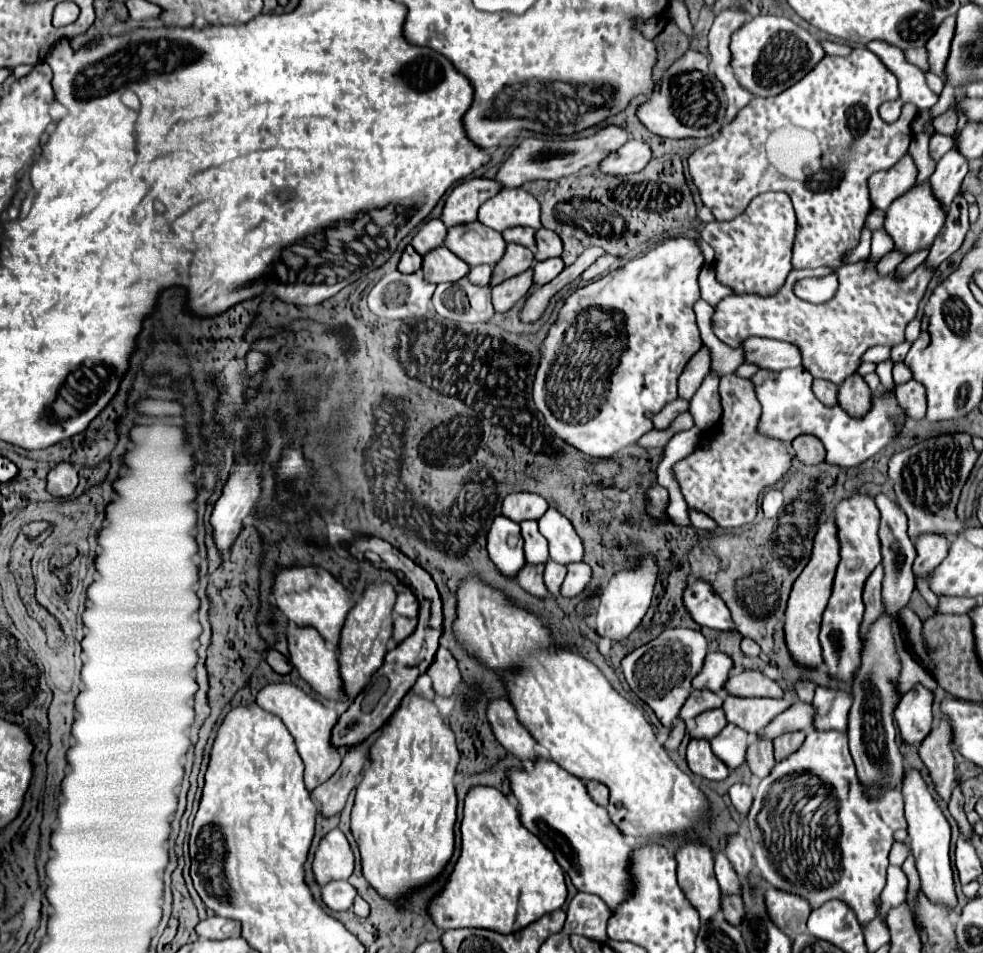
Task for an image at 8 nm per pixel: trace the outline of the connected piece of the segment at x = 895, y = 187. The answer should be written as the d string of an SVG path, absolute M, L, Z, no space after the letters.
M907 153L889 171L877 171L877 175L871 175L869 193L873 199L873 207L885 211L897 197L901 197L915 185L917 173L919 171L913 157Z

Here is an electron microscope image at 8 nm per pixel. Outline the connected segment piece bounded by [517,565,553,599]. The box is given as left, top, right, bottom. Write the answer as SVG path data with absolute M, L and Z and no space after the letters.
M525 565L521 569L521 573L517 575L517 583L527 591L531 593L533 597L537 599L549 599L553 595L549 595L545 591L545 583L543 583L543 565L537 565L537 567L531 567L531 565Z

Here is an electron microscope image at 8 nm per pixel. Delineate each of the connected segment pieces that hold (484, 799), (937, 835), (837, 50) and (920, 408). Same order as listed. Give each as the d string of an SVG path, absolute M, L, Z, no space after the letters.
M475 787L465 797L465 815L461 823L461 857L439 897L431 903L431 917L443 931L449 929L489 929L501 935L509 935L541 919L541 915L557 911L565 905L567 887L565 875L555 861L555 855L529 833L519 819L519 811L509 805L509 799L493 787Z
M911 771L903 779L901 793L905 797L905 819L909 823L909 847L915 857L917 873L921 879L921 891L927 895L931 903L943 905L947 909L953 909L957 905L955 885L953 885L953 871L949 863L949 839L951 839L951 827L945 819L945 815L939 809L939 803L931 797L927 791L927 783L917 771Z
M823 41L823 49L827 55L839 55L839 57L845 57L845 55L851 55L851 47L849 45L841 45L841 43L831 43L831 41Z
M915 379L899 385L895 389L897 393L897 401L901 403L901 407L907 409L909 419L923 419L925 411L927 411L927 399L925 399L925 387L921 387L921 383L917 383Z

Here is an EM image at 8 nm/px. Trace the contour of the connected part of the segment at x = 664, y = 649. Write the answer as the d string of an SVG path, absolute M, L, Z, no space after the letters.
M665 629L657 639L631 651L623 661L623 675L635 695L645 701L665 727L673 721L691 693L691 679L701 671L707 655L707 641L693 629Z

